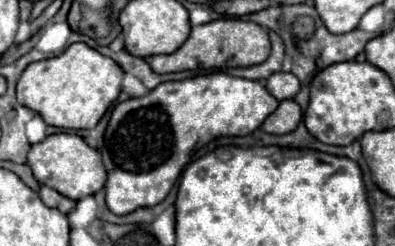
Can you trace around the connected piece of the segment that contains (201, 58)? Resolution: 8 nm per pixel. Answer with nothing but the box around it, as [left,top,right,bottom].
[148,19,270,73]

